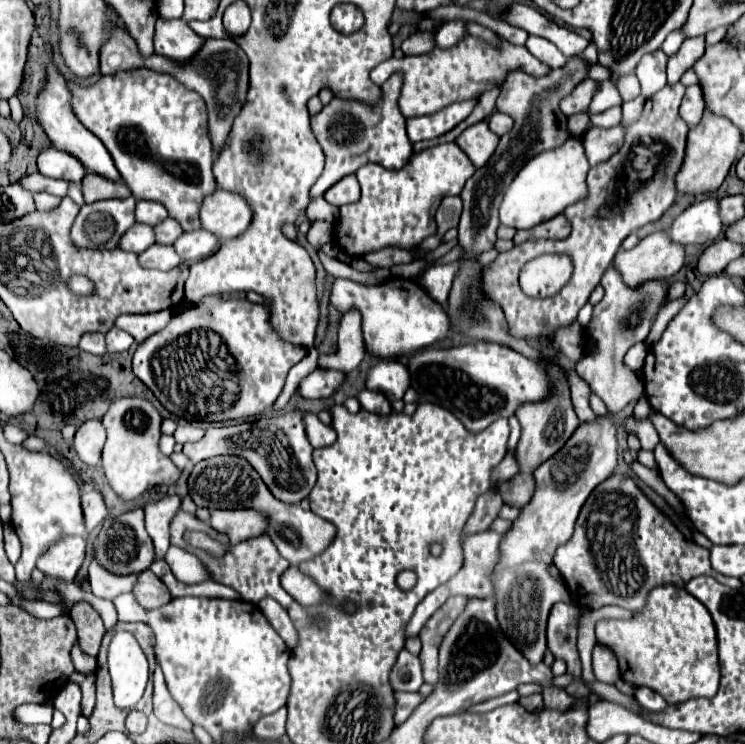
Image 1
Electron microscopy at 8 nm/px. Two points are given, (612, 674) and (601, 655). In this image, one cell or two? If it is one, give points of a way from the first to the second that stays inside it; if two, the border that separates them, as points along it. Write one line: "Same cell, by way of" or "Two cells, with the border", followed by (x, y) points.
Same cell, by way of (601, 668)

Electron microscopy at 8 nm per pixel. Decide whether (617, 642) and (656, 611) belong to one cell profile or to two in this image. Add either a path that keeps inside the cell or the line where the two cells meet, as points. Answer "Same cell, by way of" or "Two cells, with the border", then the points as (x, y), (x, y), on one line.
Same cell, by way of (620, 643)

